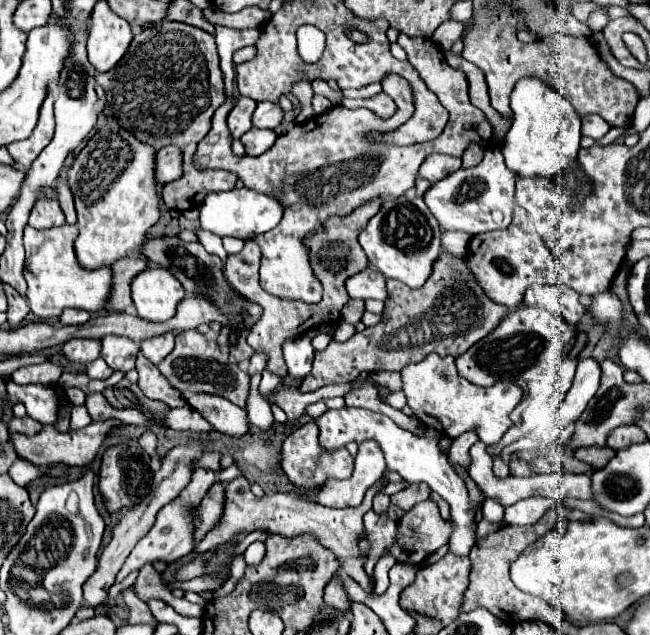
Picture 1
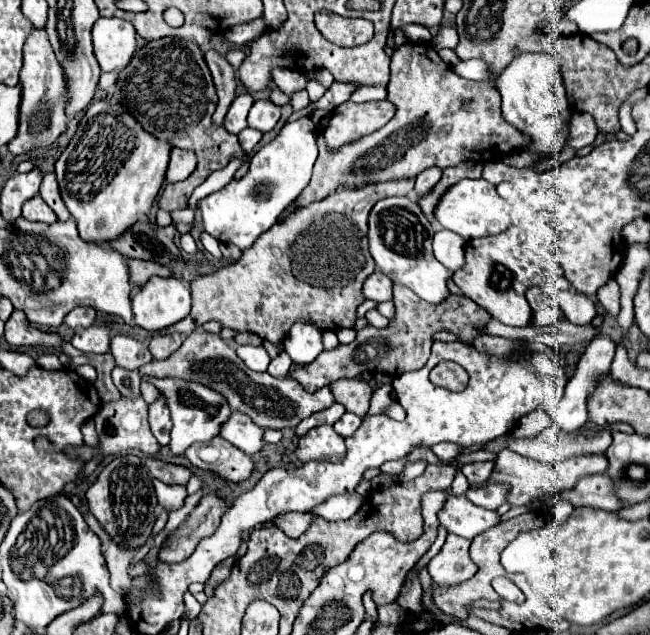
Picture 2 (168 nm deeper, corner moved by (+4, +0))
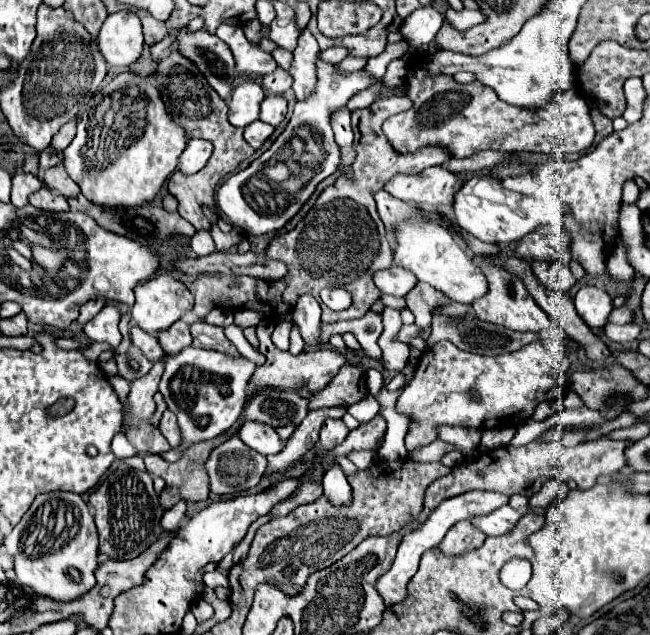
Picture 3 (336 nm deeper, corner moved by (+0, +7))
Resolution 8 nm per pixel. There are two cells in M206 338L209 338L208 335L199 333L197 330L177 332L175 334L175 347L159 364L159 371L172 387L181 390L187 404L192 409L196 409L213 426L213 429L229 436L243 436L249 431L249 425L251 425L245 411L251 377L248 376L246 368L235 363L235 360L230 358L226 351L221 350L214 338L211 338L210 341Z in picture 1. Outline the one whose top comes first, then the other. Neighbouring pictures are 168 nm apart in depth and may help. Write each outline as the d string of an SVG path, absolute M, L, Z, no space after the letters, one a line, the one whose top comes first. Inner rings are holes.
M197 330L180 331L175 334L175 347L159 364L159 371L168 383L181 394L213 393L225 397L227 401L240 408L245 408L247 394L250 390L251 377L246 368L230 358L226 351L216 344L214 338L208 341L208 335Z
M187 393L187 404L196 409L213 429L229 436L243 436L249 431L248 416L245 408L240 408L213 393Z

